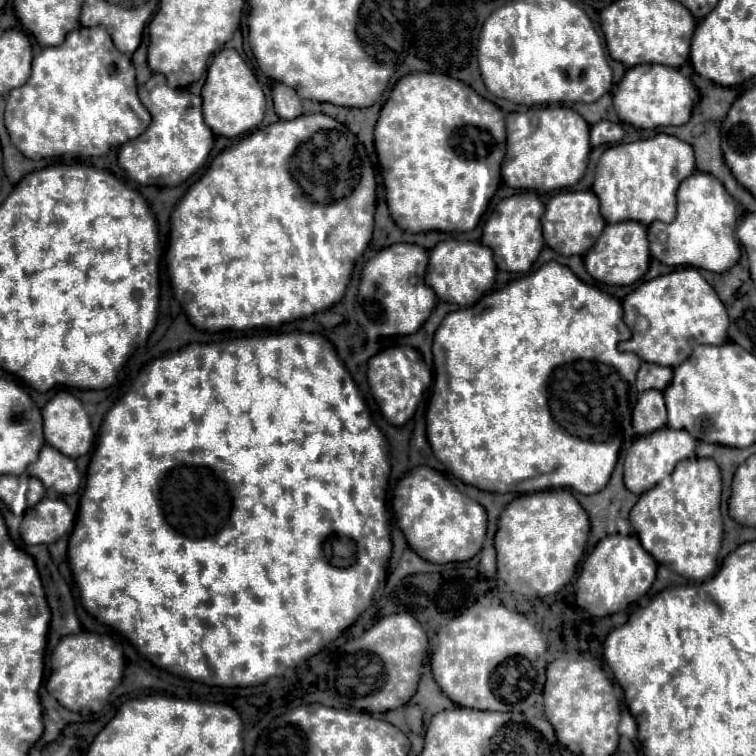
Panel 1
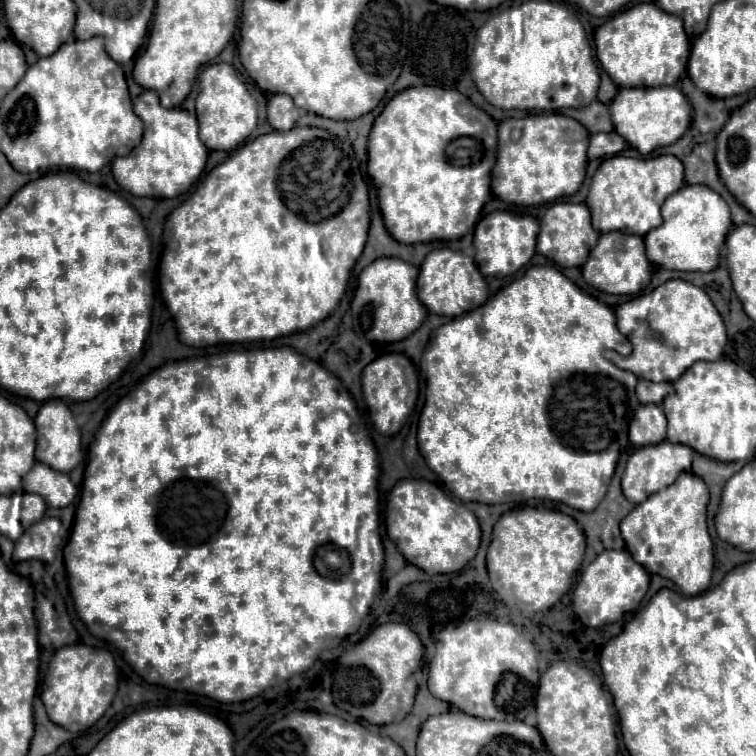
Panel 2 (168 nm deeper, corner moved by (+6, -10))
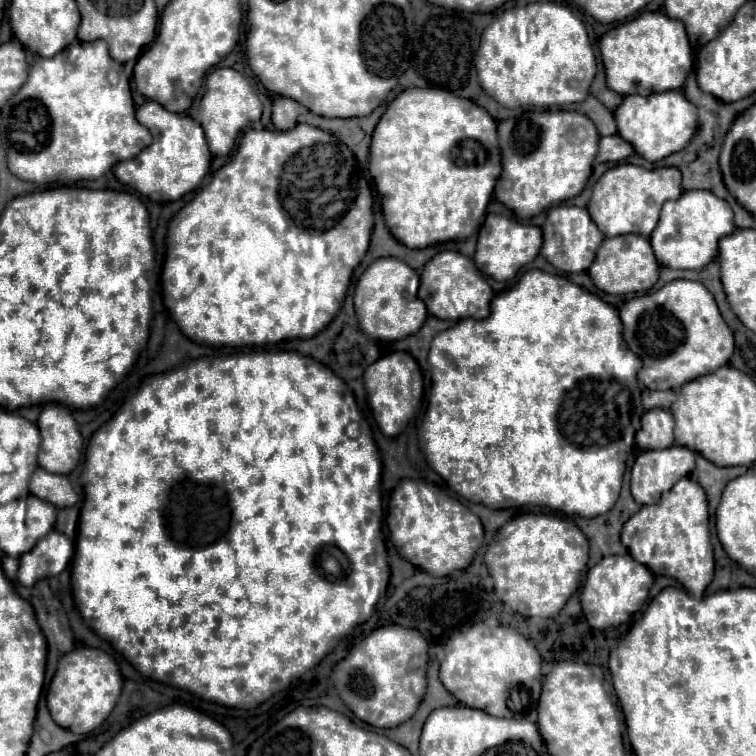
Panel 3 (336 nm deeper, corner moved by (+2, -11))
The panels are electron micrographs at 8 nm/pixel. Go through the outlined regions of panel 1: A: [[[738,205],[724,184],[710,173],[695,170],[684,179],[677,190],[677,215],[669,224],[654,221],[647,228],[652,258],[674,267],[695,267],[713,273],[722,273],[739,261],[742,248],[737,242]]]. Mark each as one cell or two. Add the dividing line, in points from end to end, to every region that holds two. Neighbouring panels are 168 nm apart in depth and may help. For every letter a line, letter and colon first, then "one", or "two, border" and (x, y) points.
A: one

